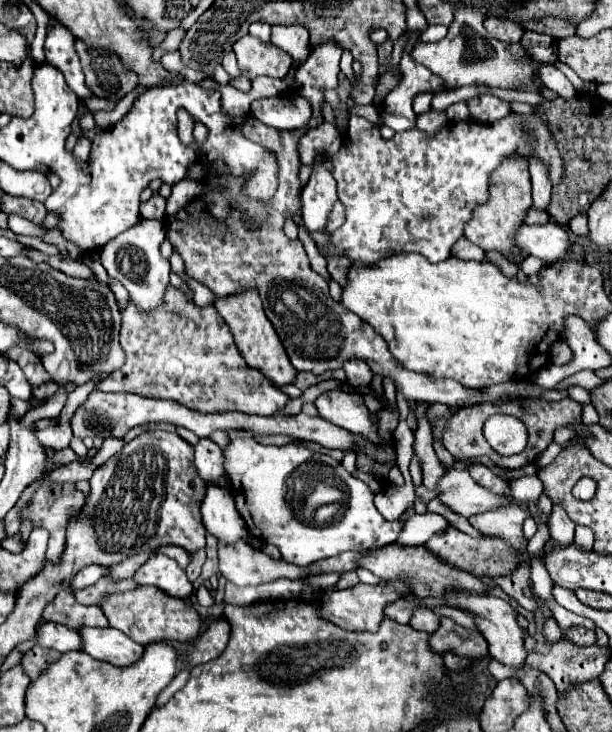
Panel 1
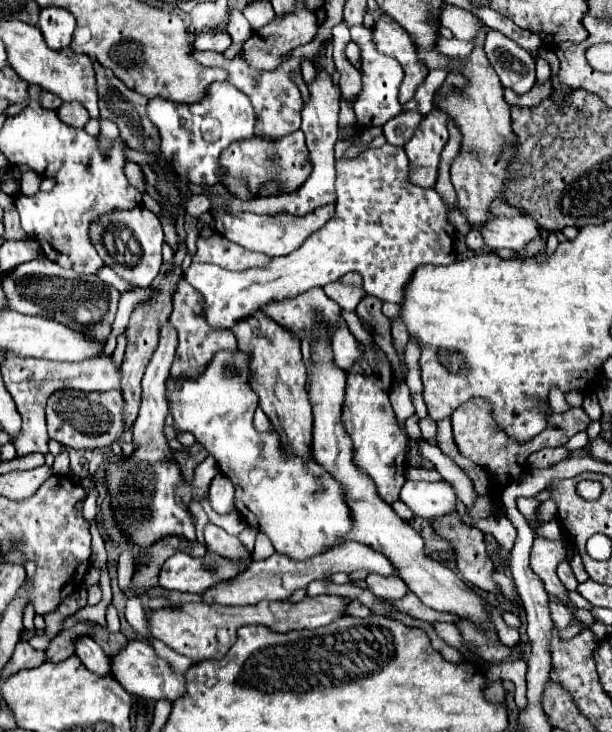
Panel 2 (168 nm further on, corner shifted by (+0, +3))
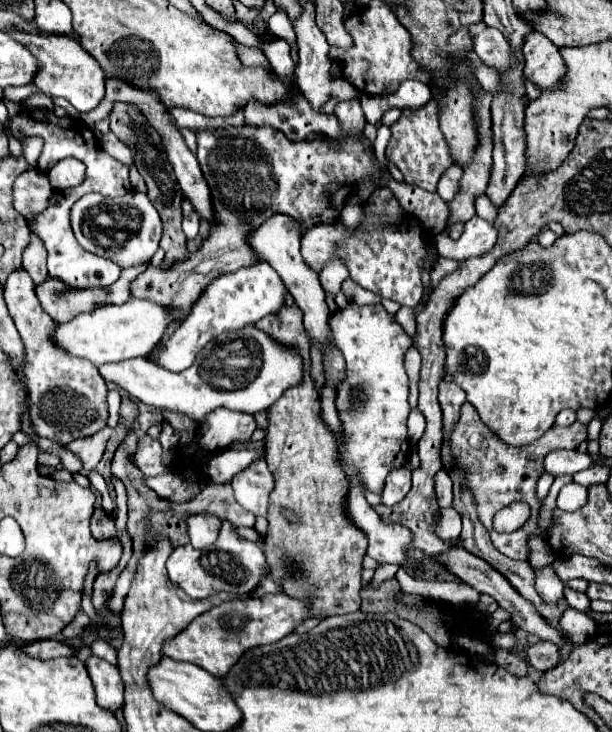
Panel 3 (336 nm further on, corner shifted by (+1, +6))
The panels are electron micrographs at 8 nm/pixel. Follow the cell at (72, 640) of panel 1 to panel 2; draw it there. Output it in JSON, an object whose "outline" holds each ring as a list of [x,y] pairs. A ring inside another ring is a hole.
{"outline":[[[78,636],[74,640],[74,652],[86,664],[88,670],[94,670],[96,674],[108,674],[110,672],[108,656],[90,636]]]}

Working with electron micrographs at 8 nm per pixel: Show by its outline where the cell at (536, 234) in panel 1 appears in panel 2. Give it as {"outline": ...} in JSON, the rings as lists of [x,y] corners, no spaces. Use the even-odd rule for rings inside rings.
{"outline":[[[530,216],[492,218],[480,232],[486,246],[492,250],[508,248],[514,252],[522,252],[532,240],[540,236],[540,226]]]}

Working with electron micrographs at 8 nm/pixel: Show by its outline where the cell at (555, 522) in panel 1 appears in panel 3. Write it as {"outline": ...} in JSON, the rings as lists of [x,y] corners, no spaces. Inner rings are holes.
{"outline":[[[565,587],[565,599],[569,599],[569,605],[581,613],[589,613],[589,599],[585,593],[579,593],[579,591],[573,591],[569,587]]]}

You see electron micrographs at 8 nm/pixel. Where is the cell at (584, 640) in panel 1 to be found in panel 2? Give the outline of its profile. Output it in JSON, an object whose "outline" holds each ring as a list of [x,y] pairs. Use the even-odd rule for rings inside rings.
{"outline":[[[550,600],[550,612],[552,612],[552,620],[554,620],[558,630],[574,624],[574,618],[572,618],[570,610],[566,610],[566,606],[562,606],[562,604],[556,604],[556,602]]]}

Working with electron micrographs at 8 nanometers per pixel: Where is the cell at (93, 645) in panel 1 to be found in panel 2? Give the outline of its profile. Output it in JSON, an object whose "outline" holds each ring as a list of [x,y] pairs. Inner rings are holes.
{"outline":[[[130,640],[120,652],[110,656],[110,666],[112,666],[116,680],[122,682],[122,686],[126,686],[126,690],[130,690],[134,696],[142,696],[150,700],[168,698],[174,702],[184,692],[184,676],[174,674],[168,662],[158,658],[154,648],[142,640]]]}

